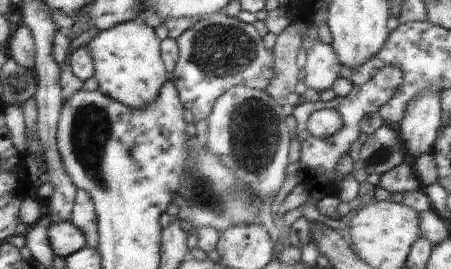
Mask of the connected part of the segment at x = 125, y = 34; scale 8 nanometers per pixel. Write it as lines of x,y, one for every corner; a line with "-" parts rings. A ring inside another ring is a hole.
139,20
136,21
128,21
127,23
122,23
116,26
113,26
110,30
107,31
99,31
98,34
90,39
84,40
87,42
87,46
89,48
92,62
94,65
94,76
97,79
97,82
99,83
99,91
108,98
111,98
112,100
115,100
116,102
119,102
120,104
123,104
124,106
127,106
131,109
144,109
148,105
151,105
159,96
160,91
162,90
162,87
169,81
168,76
169,74
166,72
161,54
160,54
160,42
161,40
157,38
156,34
154,33
154,30
152,28
149,28
145,23
142,23

